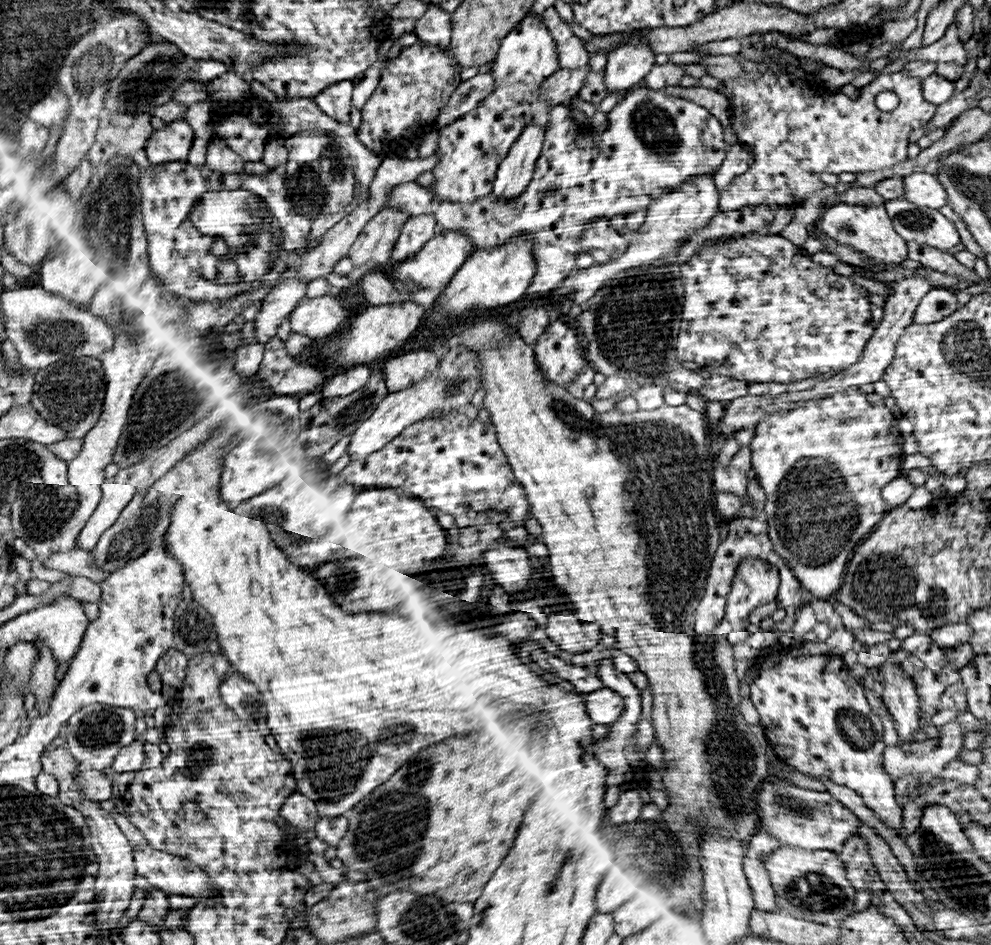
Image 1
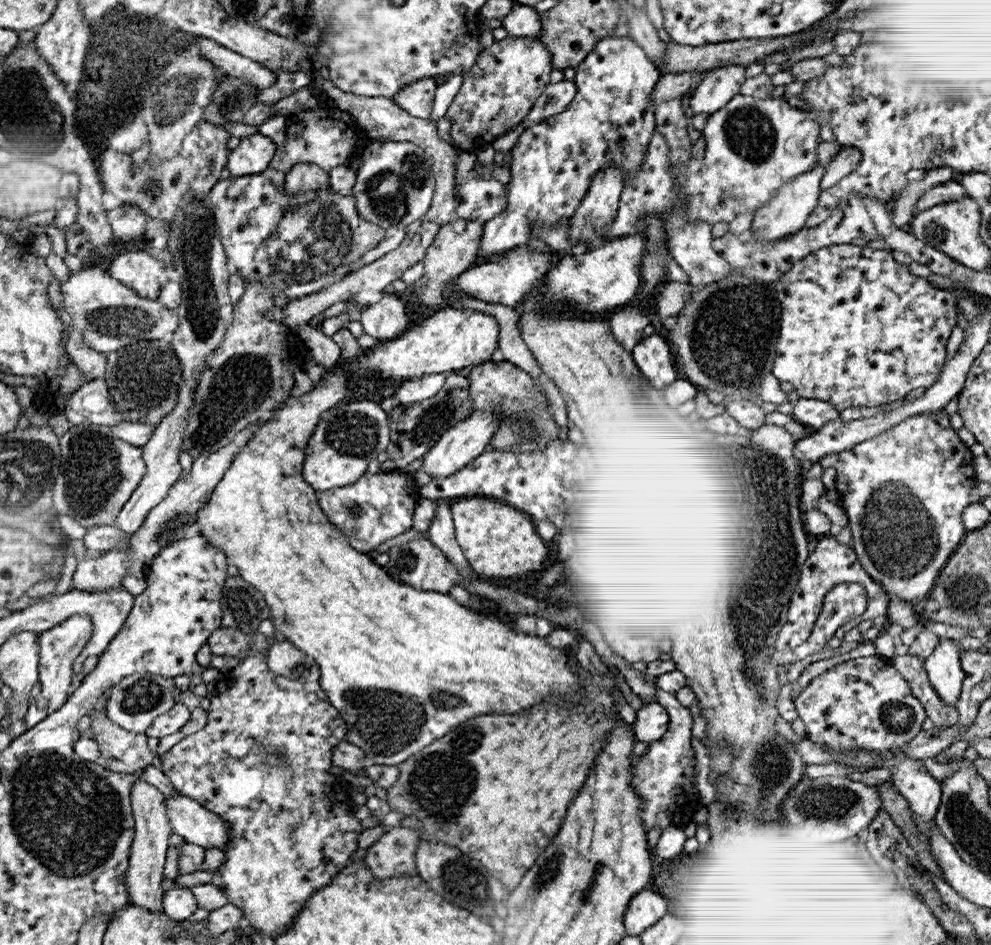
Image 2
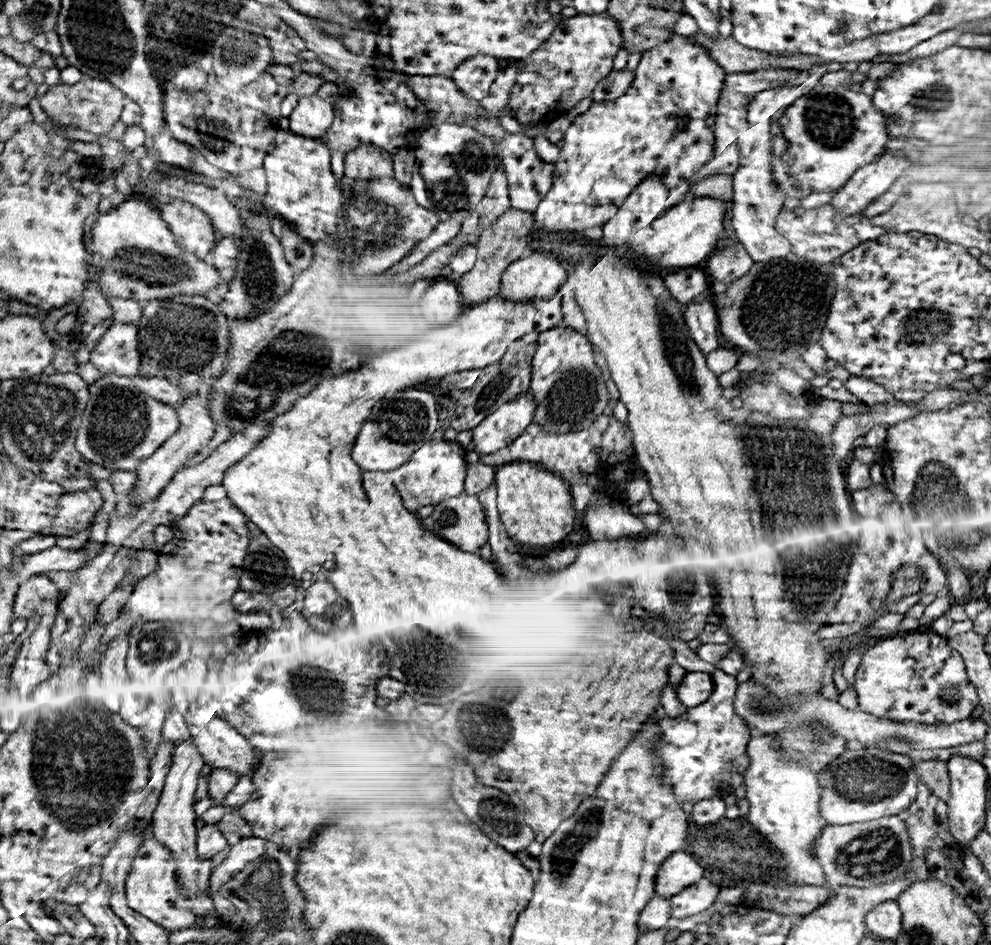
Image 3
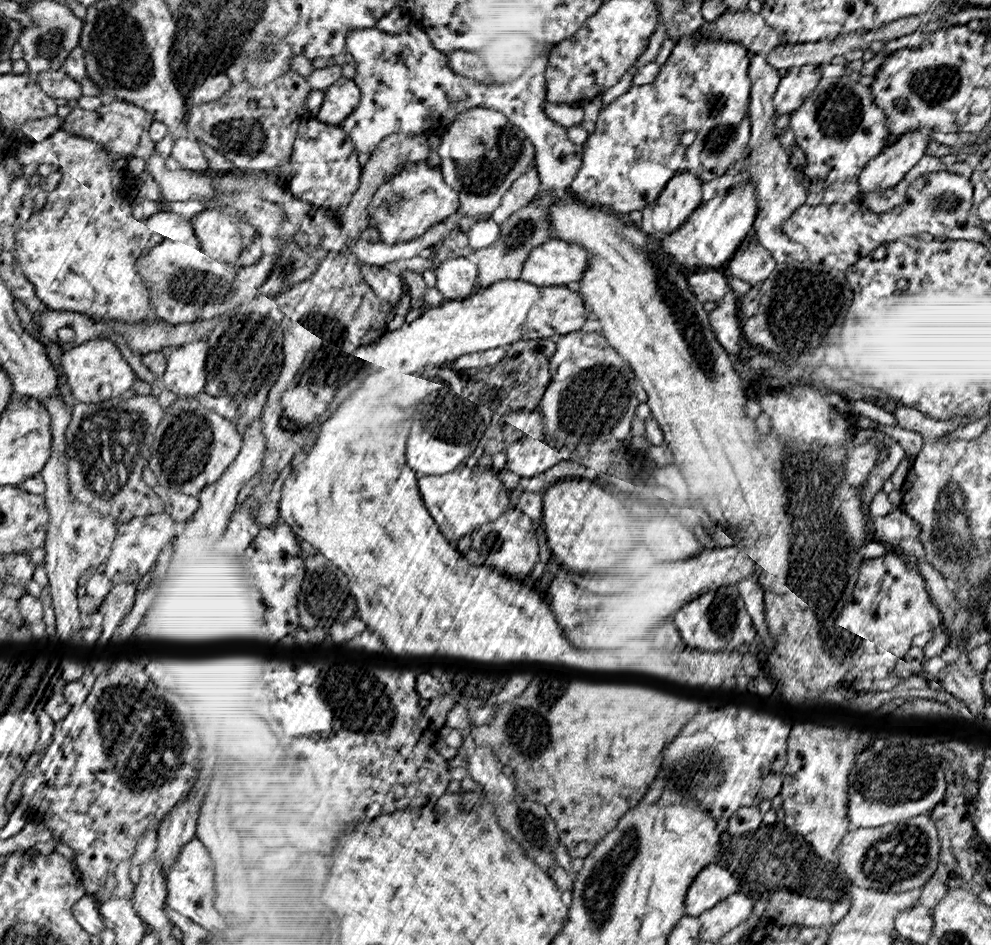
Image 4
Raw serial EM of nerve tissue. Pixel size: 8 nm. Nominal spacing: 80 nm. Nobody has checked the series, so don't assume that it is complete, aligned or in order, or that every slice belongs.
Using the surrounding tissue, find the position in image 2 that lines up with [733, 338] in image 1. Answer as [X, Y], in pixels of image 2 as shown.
[821, 359]

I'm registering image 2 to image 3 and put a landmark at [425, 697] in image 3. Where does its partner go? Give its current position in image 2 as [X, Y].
[387, 755]

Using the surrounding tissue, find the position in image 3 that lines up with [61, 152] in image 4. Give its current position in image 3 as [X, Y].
[39, 130]

